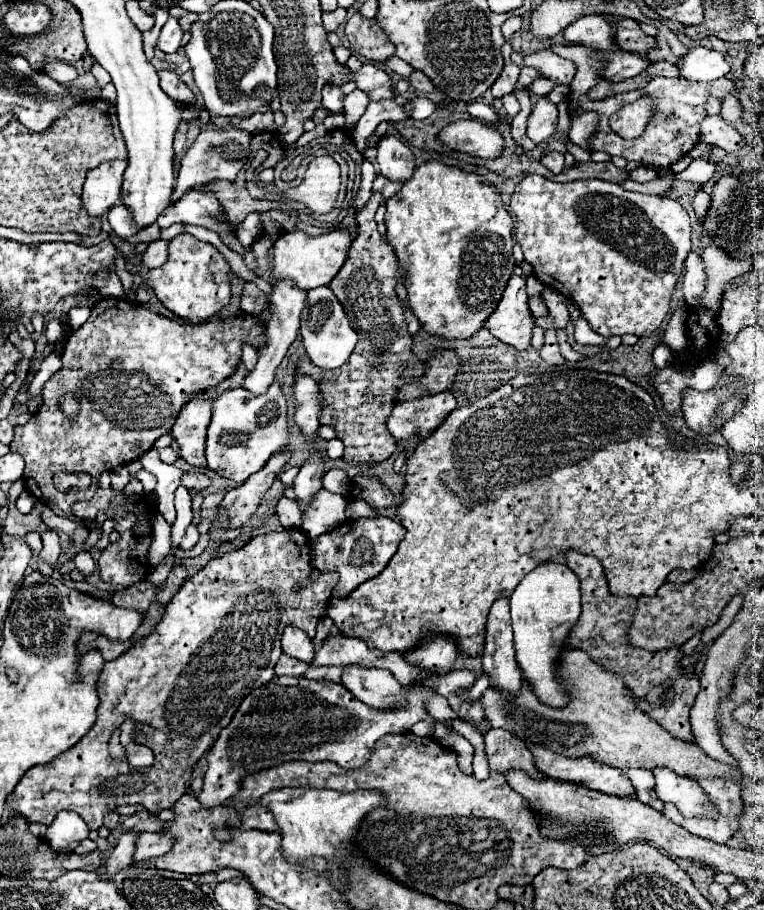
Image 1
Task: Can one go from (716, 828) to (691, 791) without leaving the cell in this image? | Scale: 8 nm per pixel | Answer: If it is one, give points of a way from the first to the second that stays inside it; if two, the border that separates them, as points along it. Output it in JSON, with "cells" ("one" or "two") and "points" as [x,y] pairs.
{"cells":"two","points":[[665,803],[676,805],[678,811],[687,818],[715,818],[715,808],[713,808],[705,791],[700,787],[699,780]]}

